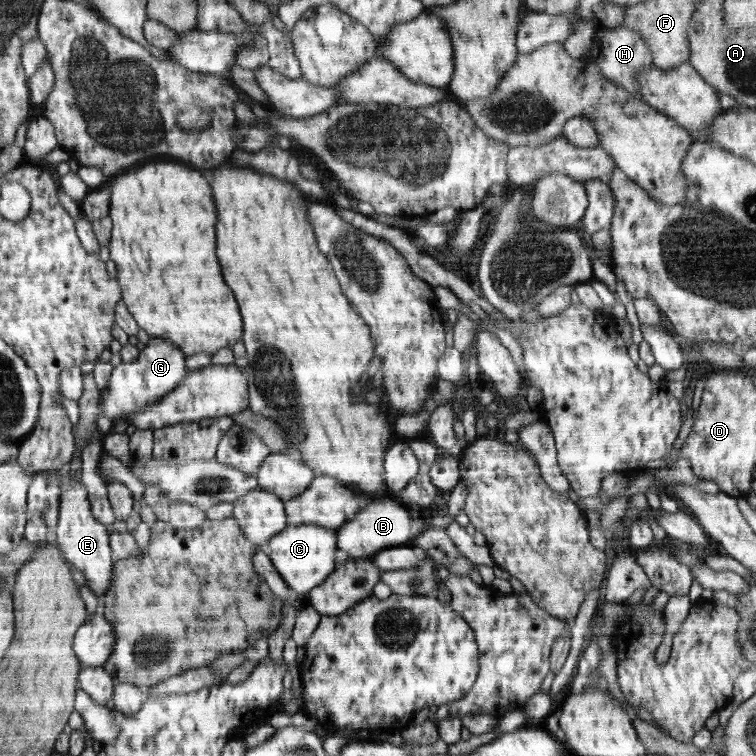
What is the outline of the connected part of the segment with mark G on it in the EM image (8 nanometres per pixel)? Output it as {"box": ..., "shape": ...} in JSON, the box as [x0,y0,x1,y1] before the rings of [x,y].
{"box":[100,337,187,422],"shape":[[[150,337],[145,348],[139,352],[134,362],[130,364],[120,363],[114,366],[110,372],[110,380],[106,384],[106,390],[100,392],[100,416],[107,416],[115,422],[122,418],[126,419],[134,410],[140,407],[148,407],[168,395],[170,391],[176,390],[180,382],[187,378],[187,354],[164,338]]]}

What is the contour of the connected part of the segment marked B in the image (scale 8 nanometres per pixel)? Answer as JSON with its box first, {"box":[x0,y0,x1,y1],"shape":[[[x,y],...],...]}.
{"box":[338,498,412,560],"shape":[[[382,498],[371,500],[363,511],[359,511],[355,518],[344,524],[338,530],[340,550],[344,550],[349,560],[370,559],[378,551],[390,547],[405,546],[411,537],[412,517],[407,506],[396,498]]]}

